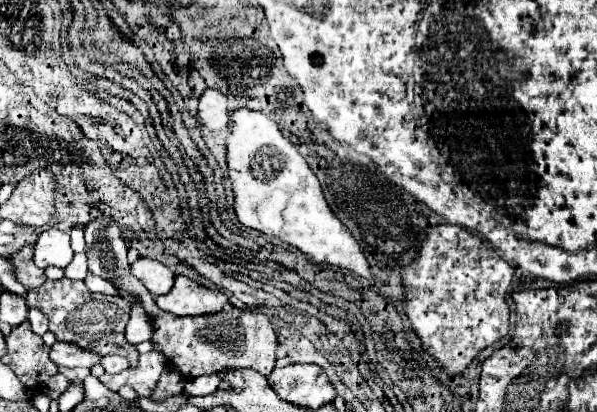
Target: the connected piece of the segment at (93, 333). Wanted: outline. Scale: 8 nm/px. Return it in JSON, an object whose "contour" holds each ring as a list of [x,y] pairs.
{"contour":[[[61,278],[57,282],[47,280],[43,286],[29,290],[25,302],[29,308],[39,308],[49,318],[49,330],[57,336],[57,340],[73,342],[83,350],[95,352],[99,356],[119,354],[125,356],[131,366],[137,364],[139,352],[125,340],[125,326],[131,312],[131,304],[125,298],[93,294],[81,280]]]}

